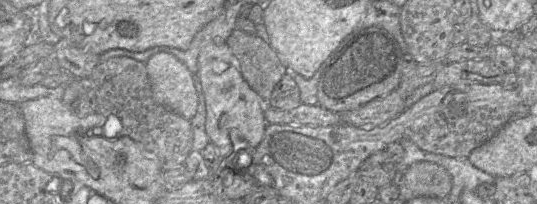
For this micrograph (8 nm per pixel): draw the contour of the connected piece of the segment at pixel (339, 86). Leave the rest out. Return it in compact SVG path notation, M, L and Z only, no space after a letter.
M357 26L325 62L317 87L318 105L341 114L395 91L402 78L401 59L401 49L387 30L379 26Z

